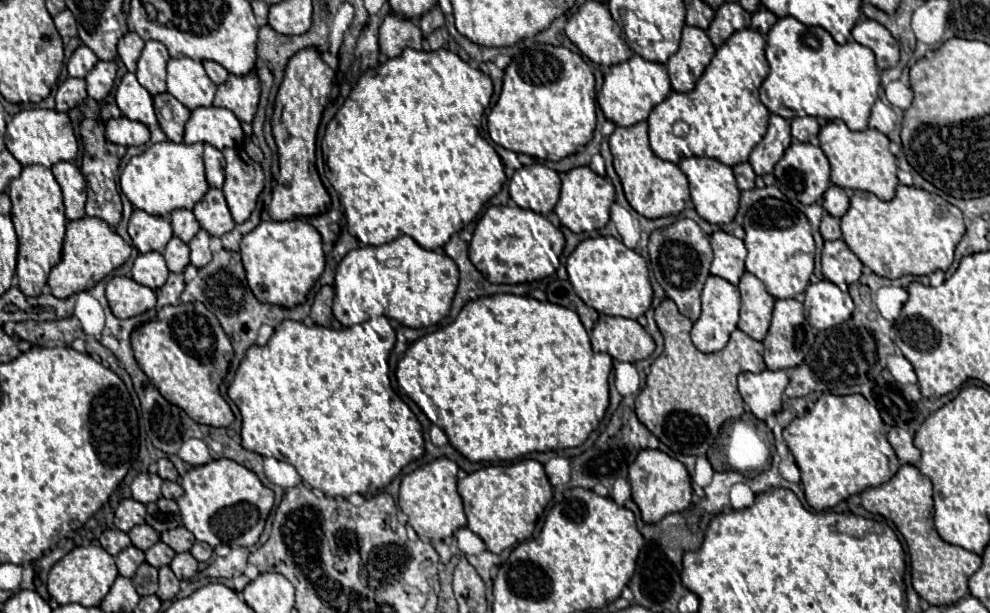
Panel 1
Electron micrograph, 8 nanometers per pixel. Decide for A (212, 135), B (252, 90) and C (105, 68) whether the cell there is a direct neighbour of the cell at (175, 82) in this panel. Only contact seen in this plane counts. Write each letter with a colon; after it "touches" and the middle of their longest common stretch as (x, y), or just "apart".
A: touches (201, 106)
B: touches (214, 95)
C: apart

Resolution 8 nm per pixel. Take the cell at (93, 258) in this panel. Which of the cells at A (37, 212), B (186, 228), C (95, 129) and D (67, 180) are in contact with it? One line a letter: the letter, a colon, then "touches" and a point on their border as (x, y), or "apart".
A: touches (61, 255)
B: apart
C: touches (102, 220)
D: touches (77, 219)

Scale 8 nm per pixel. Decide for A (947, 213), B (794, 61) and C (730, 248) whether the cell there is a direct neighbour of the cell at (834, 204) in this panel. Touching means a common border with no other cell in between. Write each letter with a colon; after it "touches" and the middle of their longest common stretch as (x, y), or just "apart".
A: touches (848, 207)
B: apart
C: apart

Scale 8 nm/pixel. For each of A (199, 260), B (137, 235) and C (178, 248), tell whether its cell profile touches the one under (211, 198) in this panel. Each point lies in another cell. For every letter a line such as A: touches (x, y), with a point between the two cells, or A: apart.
A: touches (207, 232)
B: apart
C: apart

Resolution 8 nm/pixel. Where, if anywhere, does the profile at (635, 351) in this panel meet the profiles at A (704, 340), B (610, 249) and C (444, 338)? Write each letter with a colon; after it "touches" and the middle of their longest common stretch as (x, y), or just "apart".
A: apart
B: touches (618, 316)
C: touches (598, 351)

